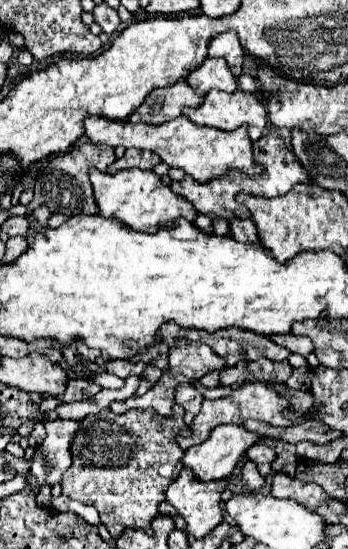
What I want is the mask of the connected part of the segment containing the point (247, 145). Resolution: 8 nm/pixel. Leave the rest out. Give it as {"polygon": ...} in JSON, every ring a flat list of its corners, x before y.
{"polygon":[[87,116,85,118,85,136,91,144,105,144,111,148,137,148,149,150,161,156,165,164,171,168,181,168,185,174,193,176,199,182,207,182,229,168,239,168,245,174,263,174,263,166,255,162,253,156,253,140,249,140,249,132,245,128,237,128,233,132,217,132,215,128,201,128,193,124,185,116,177,116,165,124,133,124,129,120,107,120,101,116]]}

